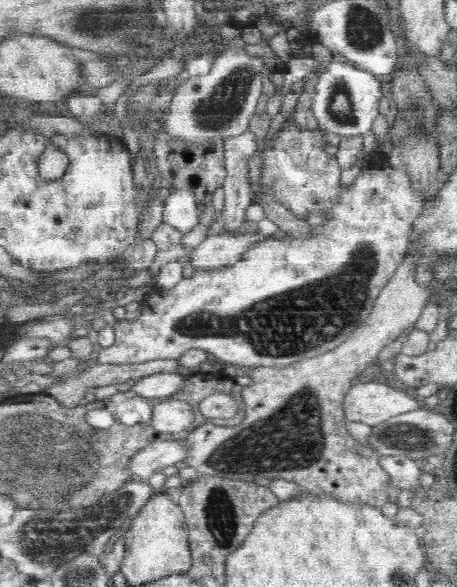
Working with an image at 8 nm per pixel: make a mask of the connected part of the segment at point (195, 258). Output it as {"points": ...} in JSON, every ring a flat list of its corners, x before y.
{"points":[[283,231,264,236,261,232,252,234,244,233,239,235,237,232,232,234,217,234,206,237,192,252,186,267,196,268,218,268,222,269,228,265,236,264,241,256,255,242,269,239,270,237,283,237,286,235]]}

